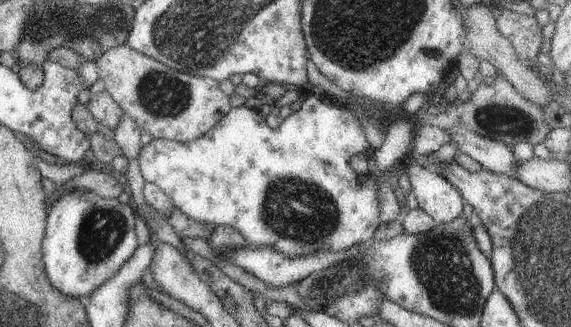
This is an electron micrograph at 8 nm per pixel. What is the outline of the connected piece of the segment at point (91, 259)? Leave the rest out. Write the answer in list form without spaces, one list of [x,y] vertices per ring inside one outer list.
[[[69,190],[58,197],[46,219],[43,262],[51,286],[61,296],[83,300],[113,278],[139,248],[135,231],[138,211],[133,204],[123,205],[87,190]]]

